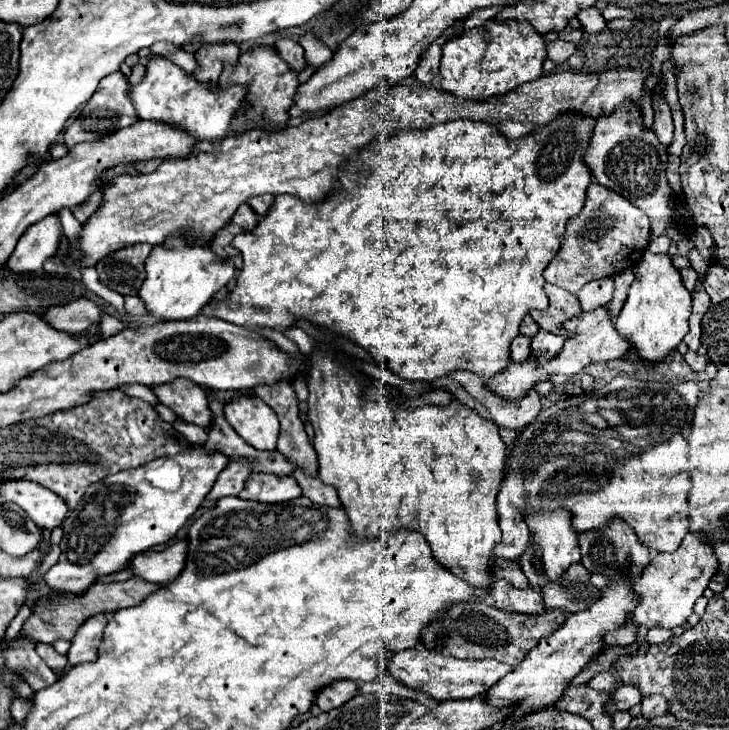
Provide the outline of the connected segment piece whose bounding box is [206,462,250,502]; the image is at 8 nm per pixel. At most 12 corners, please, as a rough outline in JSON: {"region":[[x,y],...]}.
{"region":[[232,462],[220,472],[206,498],[238,496],[250,464]]}

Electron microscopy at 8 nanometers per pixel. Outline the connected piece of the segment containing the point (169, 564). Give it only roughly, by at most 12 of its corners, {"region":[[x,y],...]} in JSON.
{"region":[[186,540],[134,556],[130,568],[168,584],[184,570]]}

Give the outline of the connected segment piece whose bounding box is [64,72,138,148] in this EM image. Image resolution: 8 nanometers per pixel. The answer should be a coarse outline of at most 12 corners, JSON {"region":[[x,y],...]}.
{"region":[[122,72],[100,80],[66,128],[68,148],[138,120]]}

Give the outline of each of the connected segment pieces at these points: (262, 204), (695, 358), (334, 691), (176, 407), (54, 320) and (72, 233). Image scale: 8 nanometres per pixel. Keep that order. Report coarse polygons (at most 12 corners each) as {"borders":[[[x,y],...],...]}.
{"borders":[[[272,196],[252,198],[248,204],[258,216],[270,210]],[[688,350],[688,366],[694,372],[702,372],[710,362],[708,356]],[[340,680],[318,692],[322,712],[344,706],[358,694],[358,684]],[[190,380],[152,390],[178,418],[204,430],[208,396]],[[78,298],[42,316],[60,332],[80,334],[100,320],[100,304]],[[68,208],[60,210],[64,236],[76,240],[82,224]]]}

